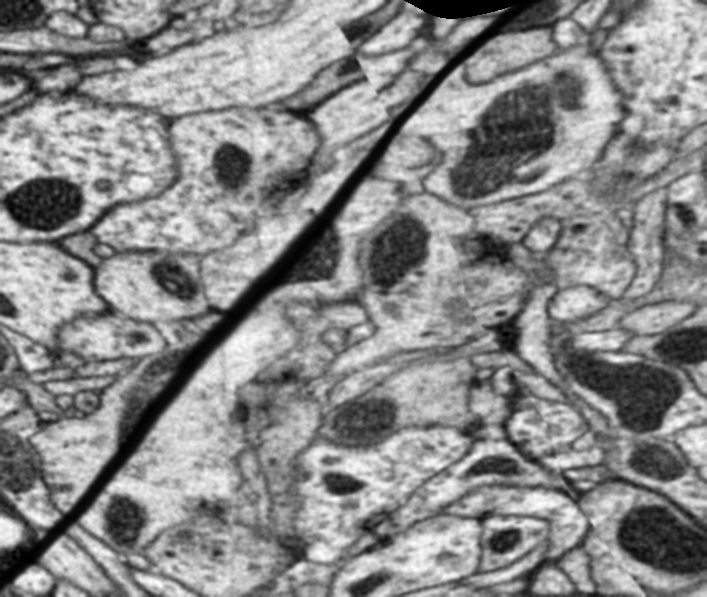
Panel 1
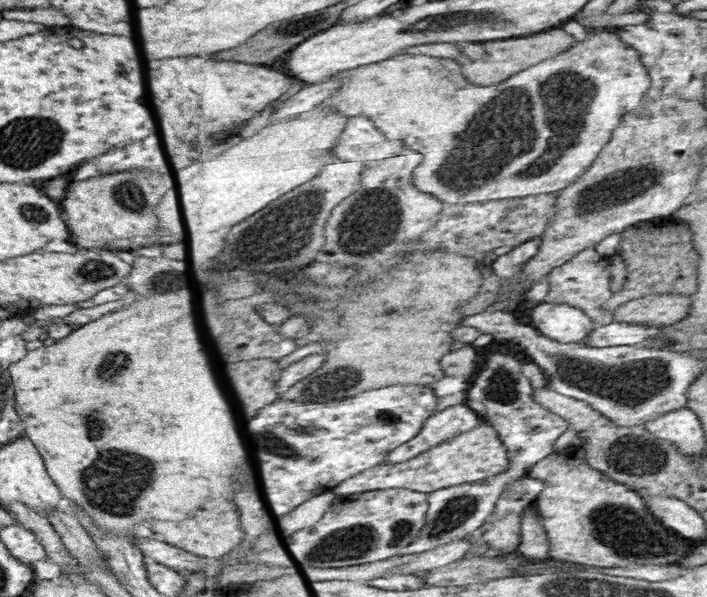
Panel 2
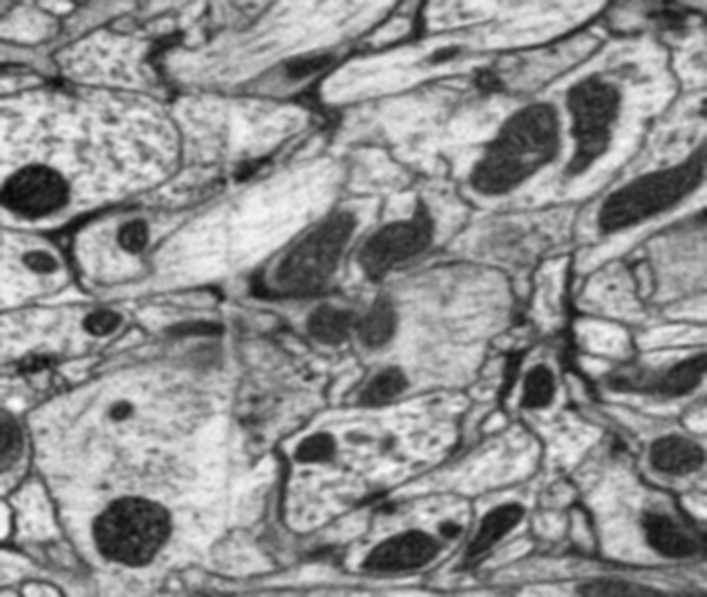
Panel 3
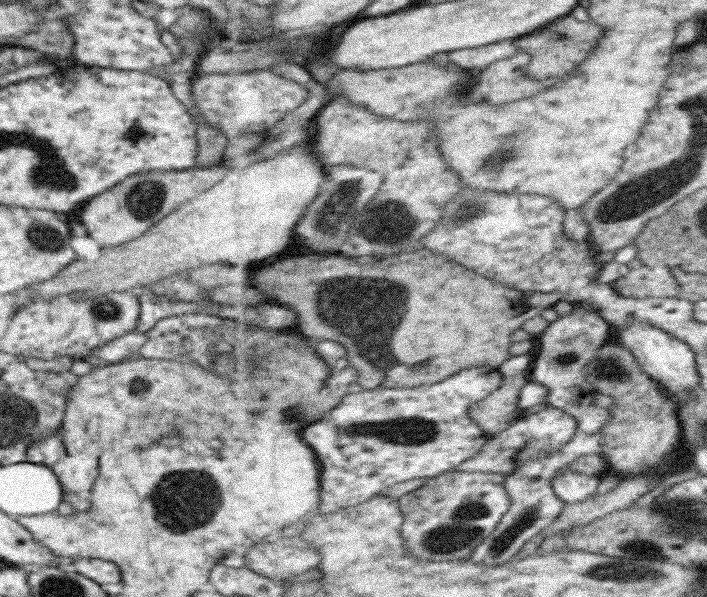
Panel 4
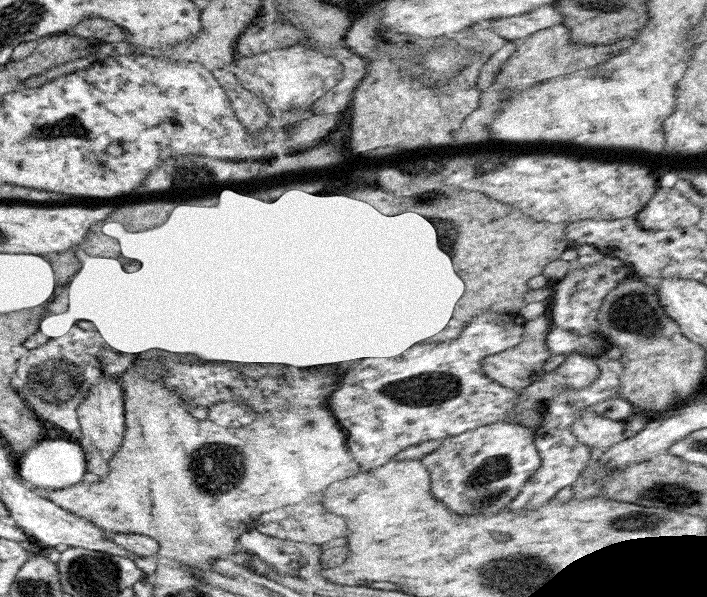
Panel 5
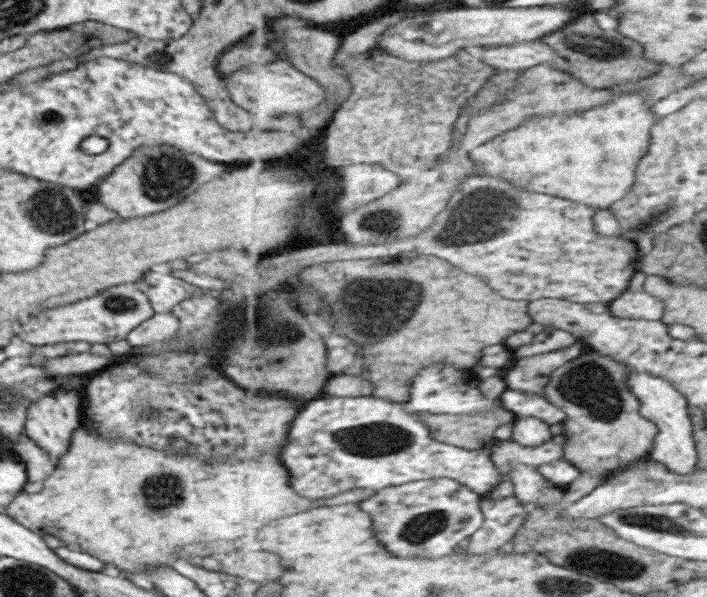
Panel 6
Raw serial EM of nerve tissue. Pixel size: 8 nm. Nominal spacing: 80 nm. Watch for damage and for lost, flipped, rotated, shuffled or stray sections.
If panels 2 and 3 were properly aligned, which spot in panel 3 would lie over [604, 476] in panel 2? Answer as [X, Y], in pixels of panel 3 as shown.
[644, 481]

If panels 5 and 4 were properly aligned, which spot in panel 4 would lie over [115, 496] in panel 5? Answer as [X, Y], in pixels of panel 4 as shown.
[86, 520]

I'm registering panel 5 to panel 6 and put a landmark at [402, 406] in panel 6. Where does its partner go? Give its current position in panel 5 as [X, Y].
[448, 350]

